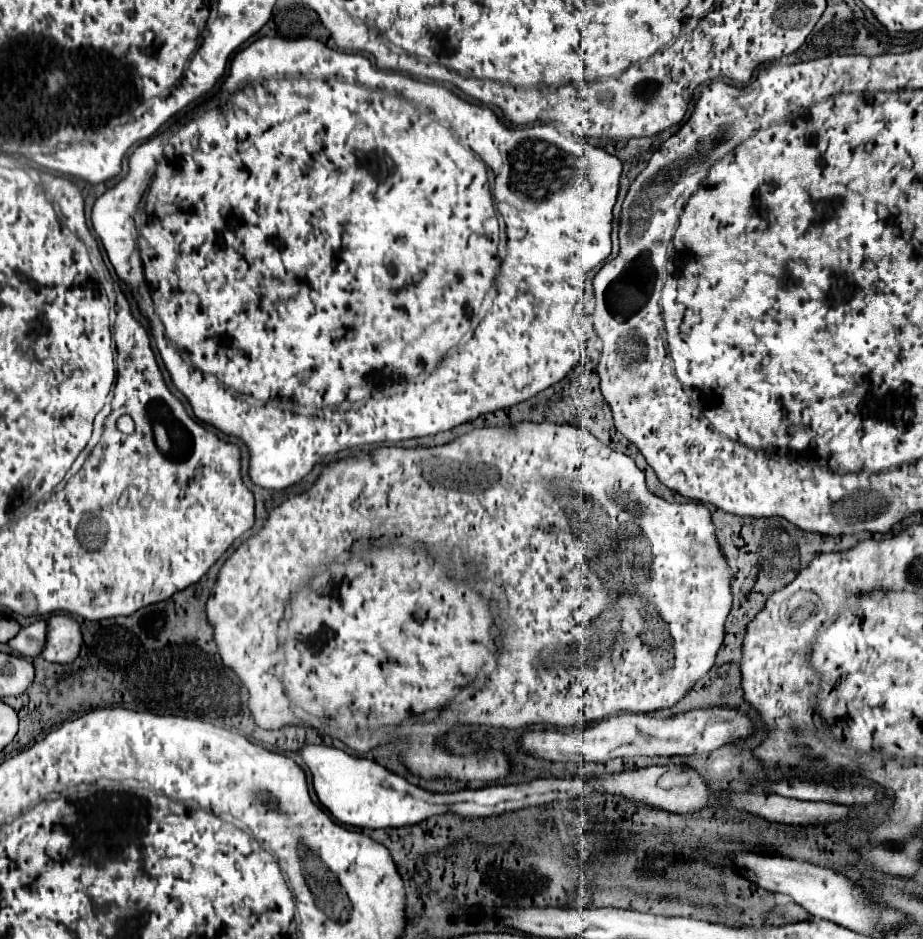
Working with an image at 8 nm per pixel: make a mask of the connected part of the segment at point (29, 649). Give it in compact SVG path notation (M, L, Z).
M40 619L28 627L22 627L20 633L8 645L24 657L36 657L42 653L46 645L46 629L48 629L48 623Z

